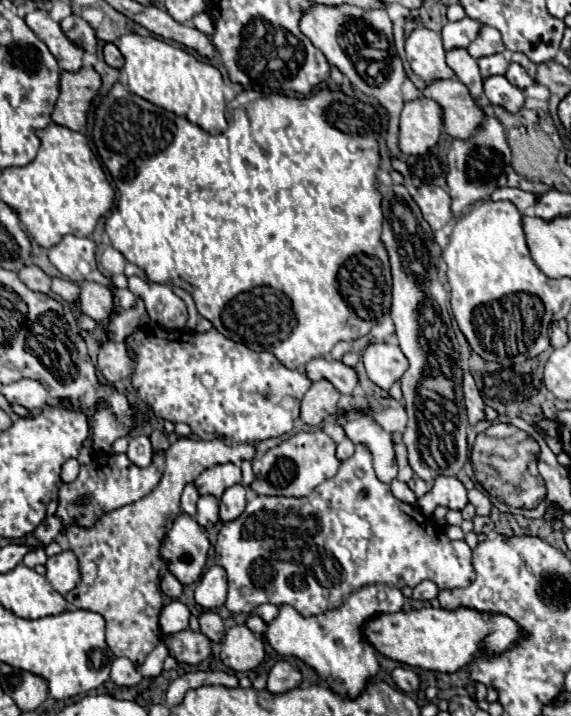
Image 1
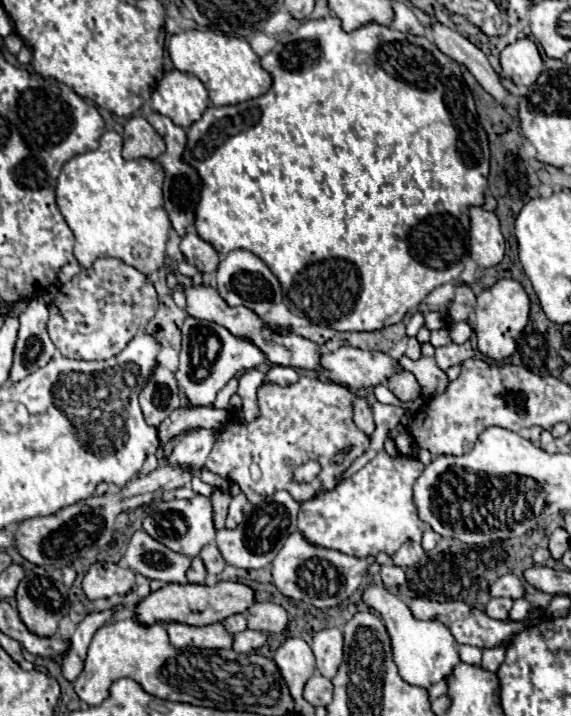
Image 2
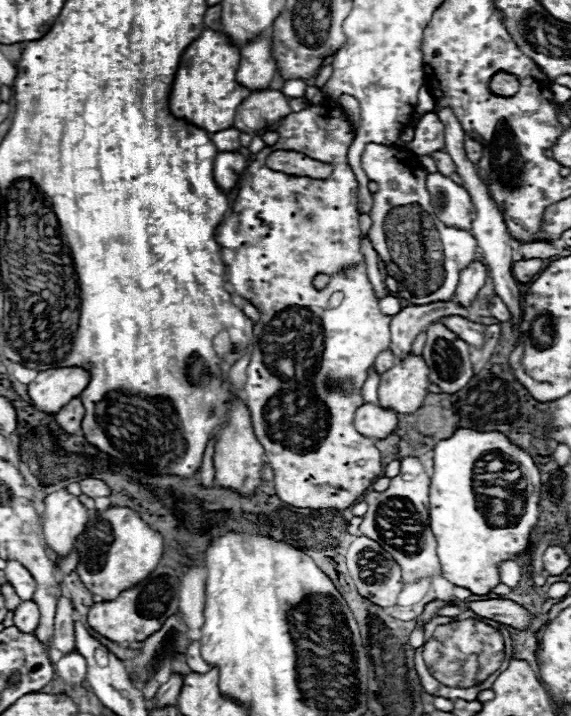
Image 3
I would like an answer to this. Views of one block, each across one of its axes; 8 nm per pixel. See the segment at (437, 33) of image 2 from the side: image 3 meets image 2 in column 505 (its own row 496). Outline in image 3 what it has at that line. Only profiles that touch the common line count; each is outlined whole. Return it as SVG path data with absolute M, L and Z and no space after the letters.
M94 478L80 480L80 490L82 490L82 494L86 494L90 498L100 498L100 496L108 496L110 494L108 486L102 480L94 480Z

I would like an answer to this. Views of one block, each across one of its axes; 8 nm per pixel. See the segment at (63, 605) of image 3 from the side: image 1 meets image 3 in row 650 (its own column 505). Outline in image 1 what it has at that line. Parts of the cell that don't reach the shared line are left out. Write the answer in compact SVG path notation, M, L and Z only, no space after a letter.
M492 54L492 56L484 56L478 60L478 66L480 66L480 74L482 78L488 78L488 76L496 76L496 74L504 74L506 68L508 68L508 62L504 60L502 54Z

